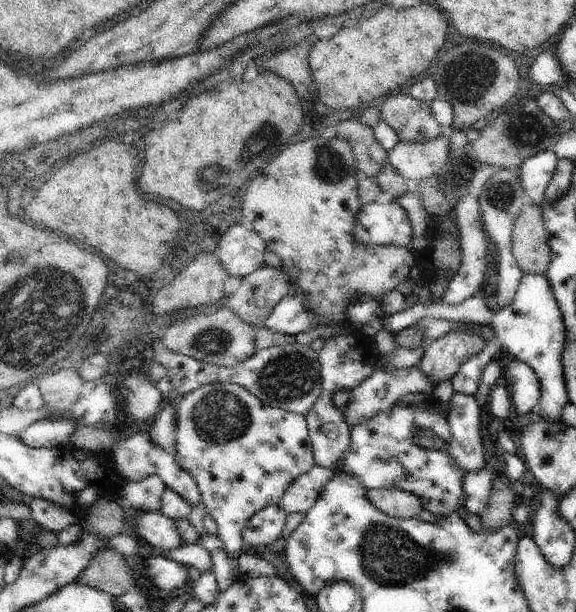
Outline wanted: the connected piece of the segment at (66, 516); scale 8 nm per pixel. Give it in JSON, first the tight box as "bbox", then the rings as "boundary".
{"bbox":[27,499,81,533],"boundary":[[[27,499],[27,507],[31,513],[31,519],[39,527],[43,527],[51,533],[59,533],[61,529],[65,529],[73,523],[81,523],[81,517],[55,507],[51,501],[45,501],[45,499]]]}

